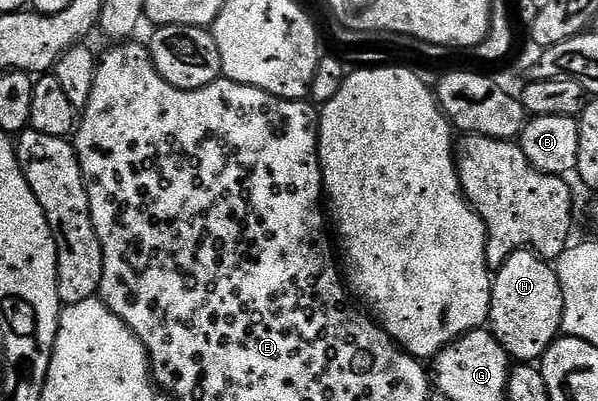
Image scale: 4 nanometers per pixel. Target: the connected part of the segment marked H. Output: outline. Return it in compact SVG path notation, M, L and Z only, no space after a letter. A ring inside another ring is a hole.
M519 249L494 274L491 283L492 335L515 363L535 363L562 330L563 299L556 266L530 249Z

